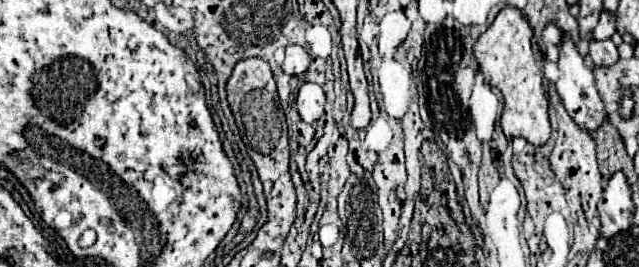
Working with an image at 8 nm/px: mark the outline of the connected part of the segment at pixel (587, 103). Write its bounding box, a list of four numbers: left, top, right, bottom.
[556,37,606,133]

